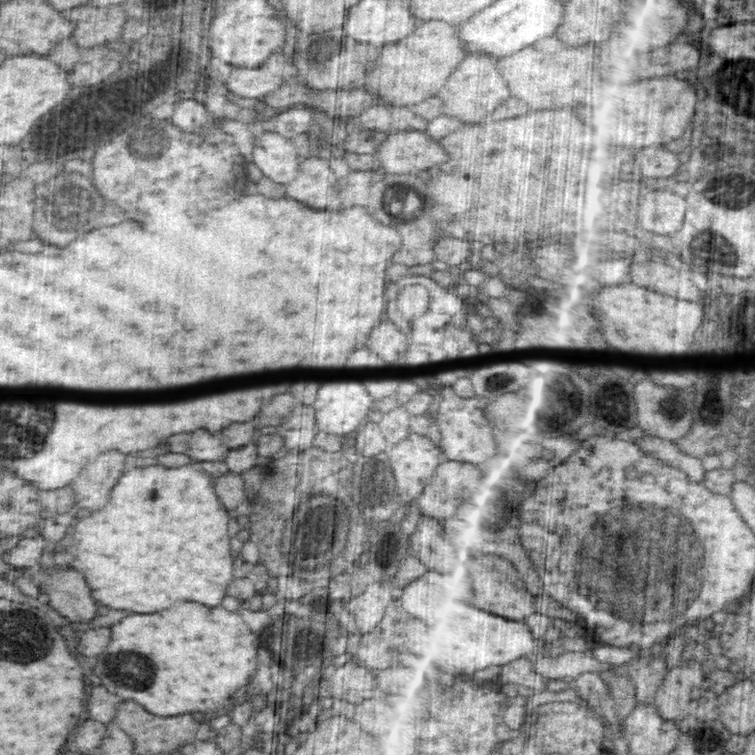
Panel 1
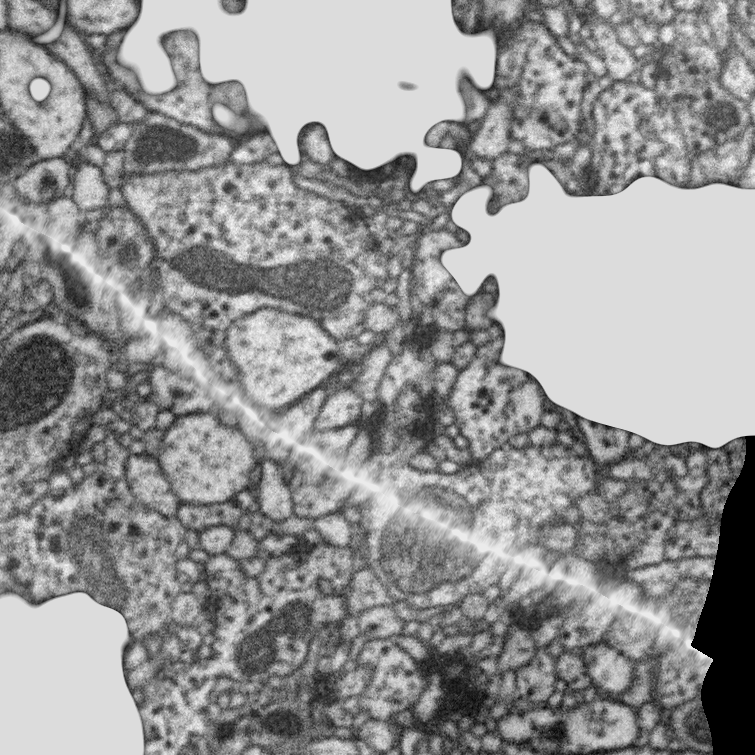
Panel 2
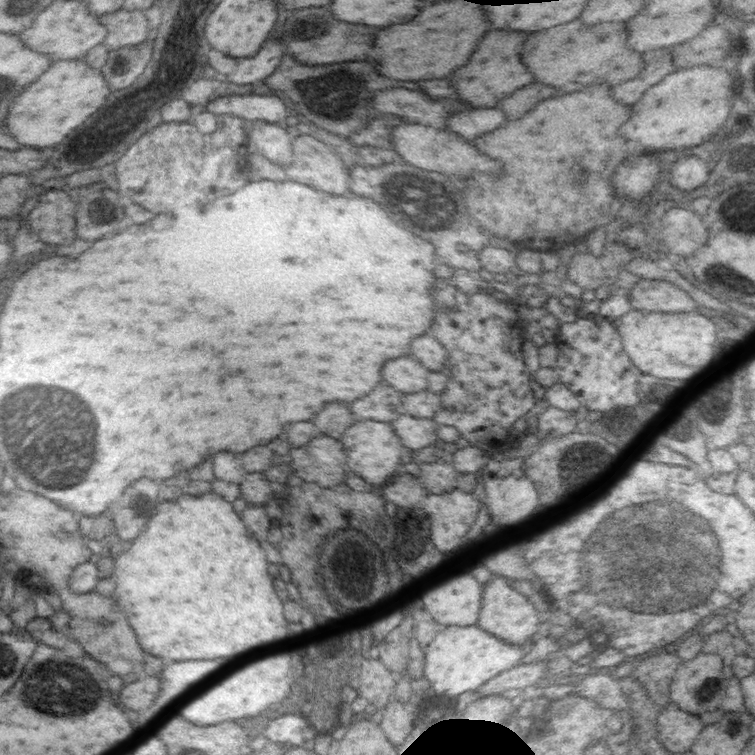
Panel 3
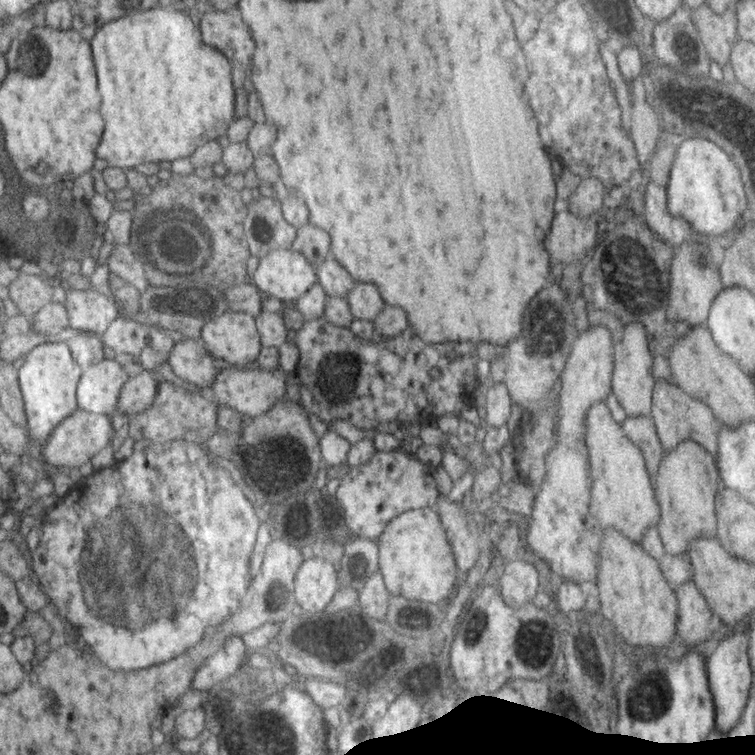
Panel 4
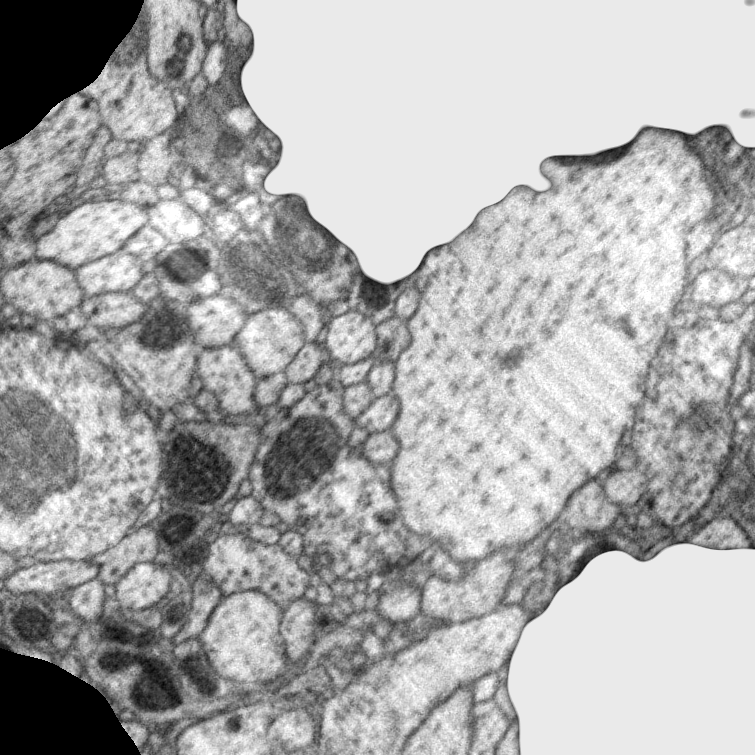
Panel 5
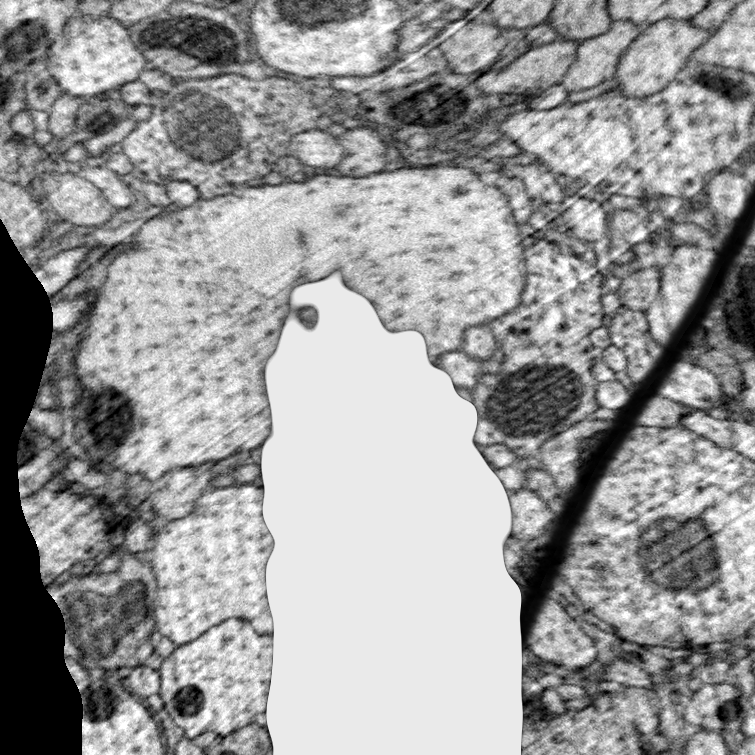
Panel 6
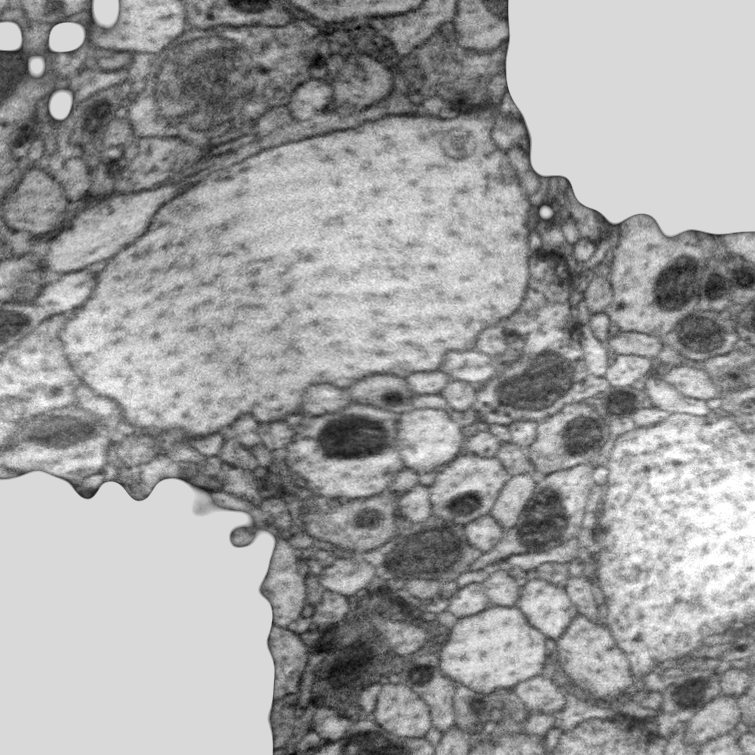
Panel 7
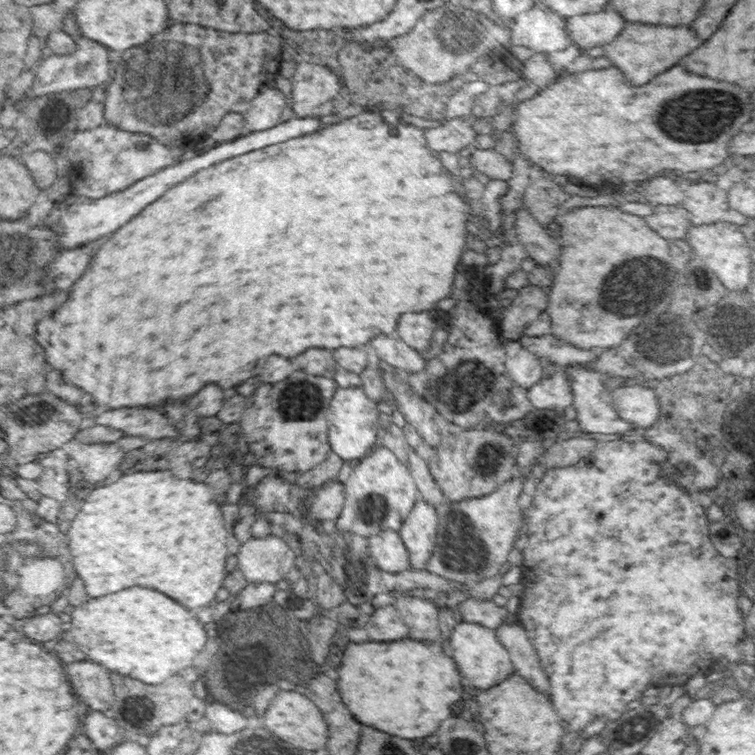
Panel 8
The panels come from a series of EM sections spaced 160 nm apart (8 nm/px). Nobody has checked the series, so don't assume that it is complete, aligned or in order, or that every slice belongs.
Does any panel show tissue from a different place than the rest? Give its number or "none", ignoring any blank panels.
2

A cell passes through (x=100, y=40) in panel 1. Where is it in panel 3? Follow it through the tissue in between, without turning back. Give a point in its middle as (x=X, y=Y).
(x=121, y=29)

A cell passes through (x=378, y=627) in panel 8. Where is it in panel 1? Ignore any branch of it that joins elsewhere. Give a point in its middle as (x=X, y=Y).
(x=370, y=608)

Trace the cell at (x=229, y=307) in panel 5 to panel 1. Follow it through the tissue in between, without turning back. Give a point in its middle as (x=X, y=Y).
(x=453, y=482)

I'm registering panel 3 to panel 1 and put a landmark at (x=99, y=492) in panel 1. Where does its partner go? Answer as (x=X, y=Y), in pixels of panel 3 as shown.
(x=134, y=528)

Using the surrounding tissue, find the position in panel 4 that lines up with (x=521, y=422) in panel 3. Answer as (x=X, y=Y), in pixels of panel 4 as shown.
(x=335, y=405)

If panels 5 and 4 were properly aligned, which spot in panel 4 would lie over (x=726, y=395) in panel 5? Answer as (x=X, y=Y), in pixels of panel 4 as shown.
(x=606, y=60)

